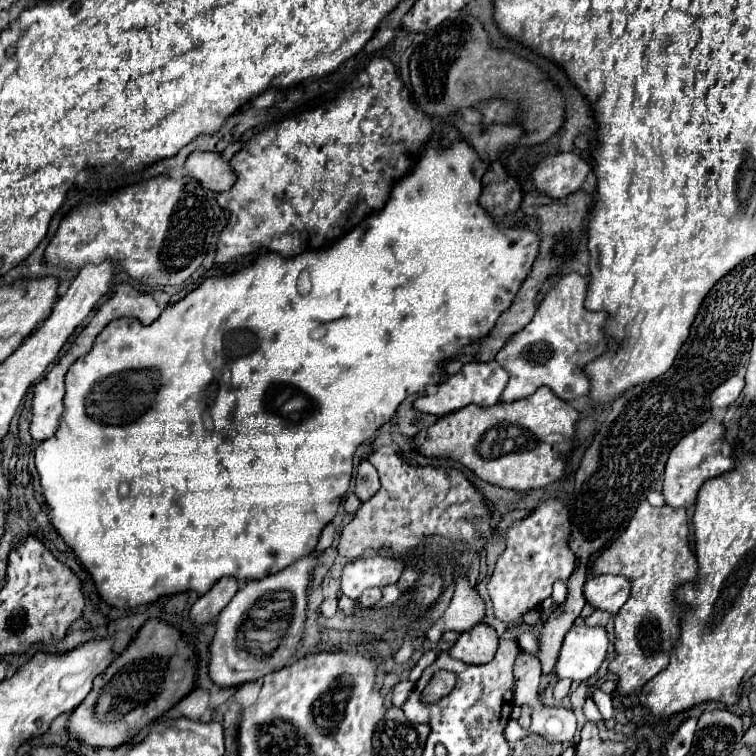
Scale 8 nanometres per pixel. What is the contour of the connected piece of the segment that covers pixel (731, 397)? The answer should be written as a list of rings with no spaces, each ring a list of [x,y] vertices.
[[[734,375],[732,379],[716,387],[716,391],[712,391],[712,407],[730,407],[738,399],[742,389],[744,389],[744,379],[740,375]]]

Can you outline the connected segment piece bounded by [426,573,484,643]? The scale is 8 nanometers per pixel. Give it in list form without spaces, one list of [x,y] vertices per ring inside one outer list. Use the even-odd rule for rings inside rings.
[[[462,573],[456,579],[454,597],[442,615],[442,619],[426,633],[426,637],[436,643],[444,631],[468,631],[476,623],[484,621],[484,603],[476,589],[470,587],[468,577]]]

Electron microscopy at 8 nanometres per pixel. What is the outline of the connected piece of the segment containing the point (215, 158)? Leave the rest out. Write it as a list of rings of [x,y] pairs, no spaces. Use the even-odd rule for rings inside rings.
[[[194,151],[186,161],[188,175],[198,179],[204,187],[220,193],[232,187],[236,181],[236,173],[232,173],[232,165],[222,153],[214,151]]]

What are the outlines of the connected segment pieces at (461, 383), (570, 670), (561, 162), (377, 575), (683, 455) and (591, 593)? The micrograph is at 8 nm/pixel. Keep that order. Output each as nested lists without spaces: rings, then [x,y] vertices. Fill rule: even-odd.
[[[496,361],[490,363],[466,363],[460,373],[450,375],[446,381],[442,381],[438,385],[438,391],[434,395],[426,395],[426,397],[418,397],[414,401],[414,407],[420,413],[432,413],[436,417],[444,417],[448,413],[454,413],[470,403],[488,407],[488,405],[496,405],[500,401],[500,395],[504,391],[508,383],[508,371],[504,371]]]
[[[576,623],[564,637],[562,651],[556,663],[556,675],[560,679],[586,681],[596,675],[608,651],[608,633],[604,627],[590,627]]]
[[[558,153],[538,163],[532,179],[542,193],[560,199],[578,191],[590,171],[588,157],[580,153]]]
[[[372,557],[372,559],[356,559],[342,569],[340,577],[340,593],[350,599],[358,599],[362,591],[370,587],[386,587],[400,579],[404,571],[404,561],[390,557]]]
[[[708,419],[696,431],[688,433],[684,439],[680,439],[680,443],[676,443],[676,447],[670,451],[668,461],[666,461],[666,469],[664,469],[662,495],[664,495],[666,503],[674,509],[692,507],[696,503],[696,495],[698,495],[698,489],[702,487],[702,483],[710,477],[716,477],[720,473],[730,471],[732,467],[734,467],[732,447],[726,441],[724,425],[716,419]]]
[[[594,575],[584,585],[584,597],[596,609],[618,613],[630,597],[632,583],[622,575]]]

